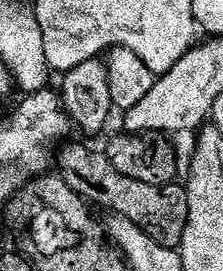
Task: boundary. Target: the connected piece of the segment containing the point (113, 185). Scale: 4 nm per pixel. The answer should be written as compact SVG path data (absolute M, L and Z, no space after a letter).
M65 143L59 149L58 174L66 182L66 186L74 190L74 194L78 194L97 209L105 208L112 216L121 216L134 222L134 226L150 234L154 242L167 248L179 249L190 214L186 187L178 186L179 183L176 182L166 186L149 186L147 182L126 178L126 174L114 170L114 166L103 151L95 152L94 149L86 148L82 144L72 143Z

